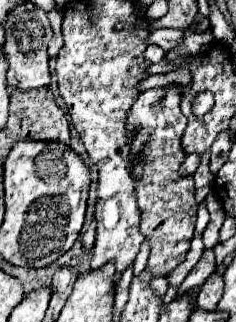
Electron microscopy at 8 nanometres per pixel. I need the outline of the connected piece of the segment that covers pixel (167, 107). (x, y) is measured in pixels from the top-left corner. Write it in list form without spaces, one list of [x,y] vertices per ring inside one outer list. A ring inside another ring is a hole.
[[[149,89],[137,97],[127,113],[127,137],[131,139],[131,159],[135,159],[131,173],[135,177],[137,205],[141,209],[141,233],[151,247],[145,271],[151,275],[167,277],[177,265],[181,265],[195,235],[197,201],[193,177],[181,177],[177,173],[185,159],[181,149],[185,125],[187,117],[179,109],[177,89]]]

